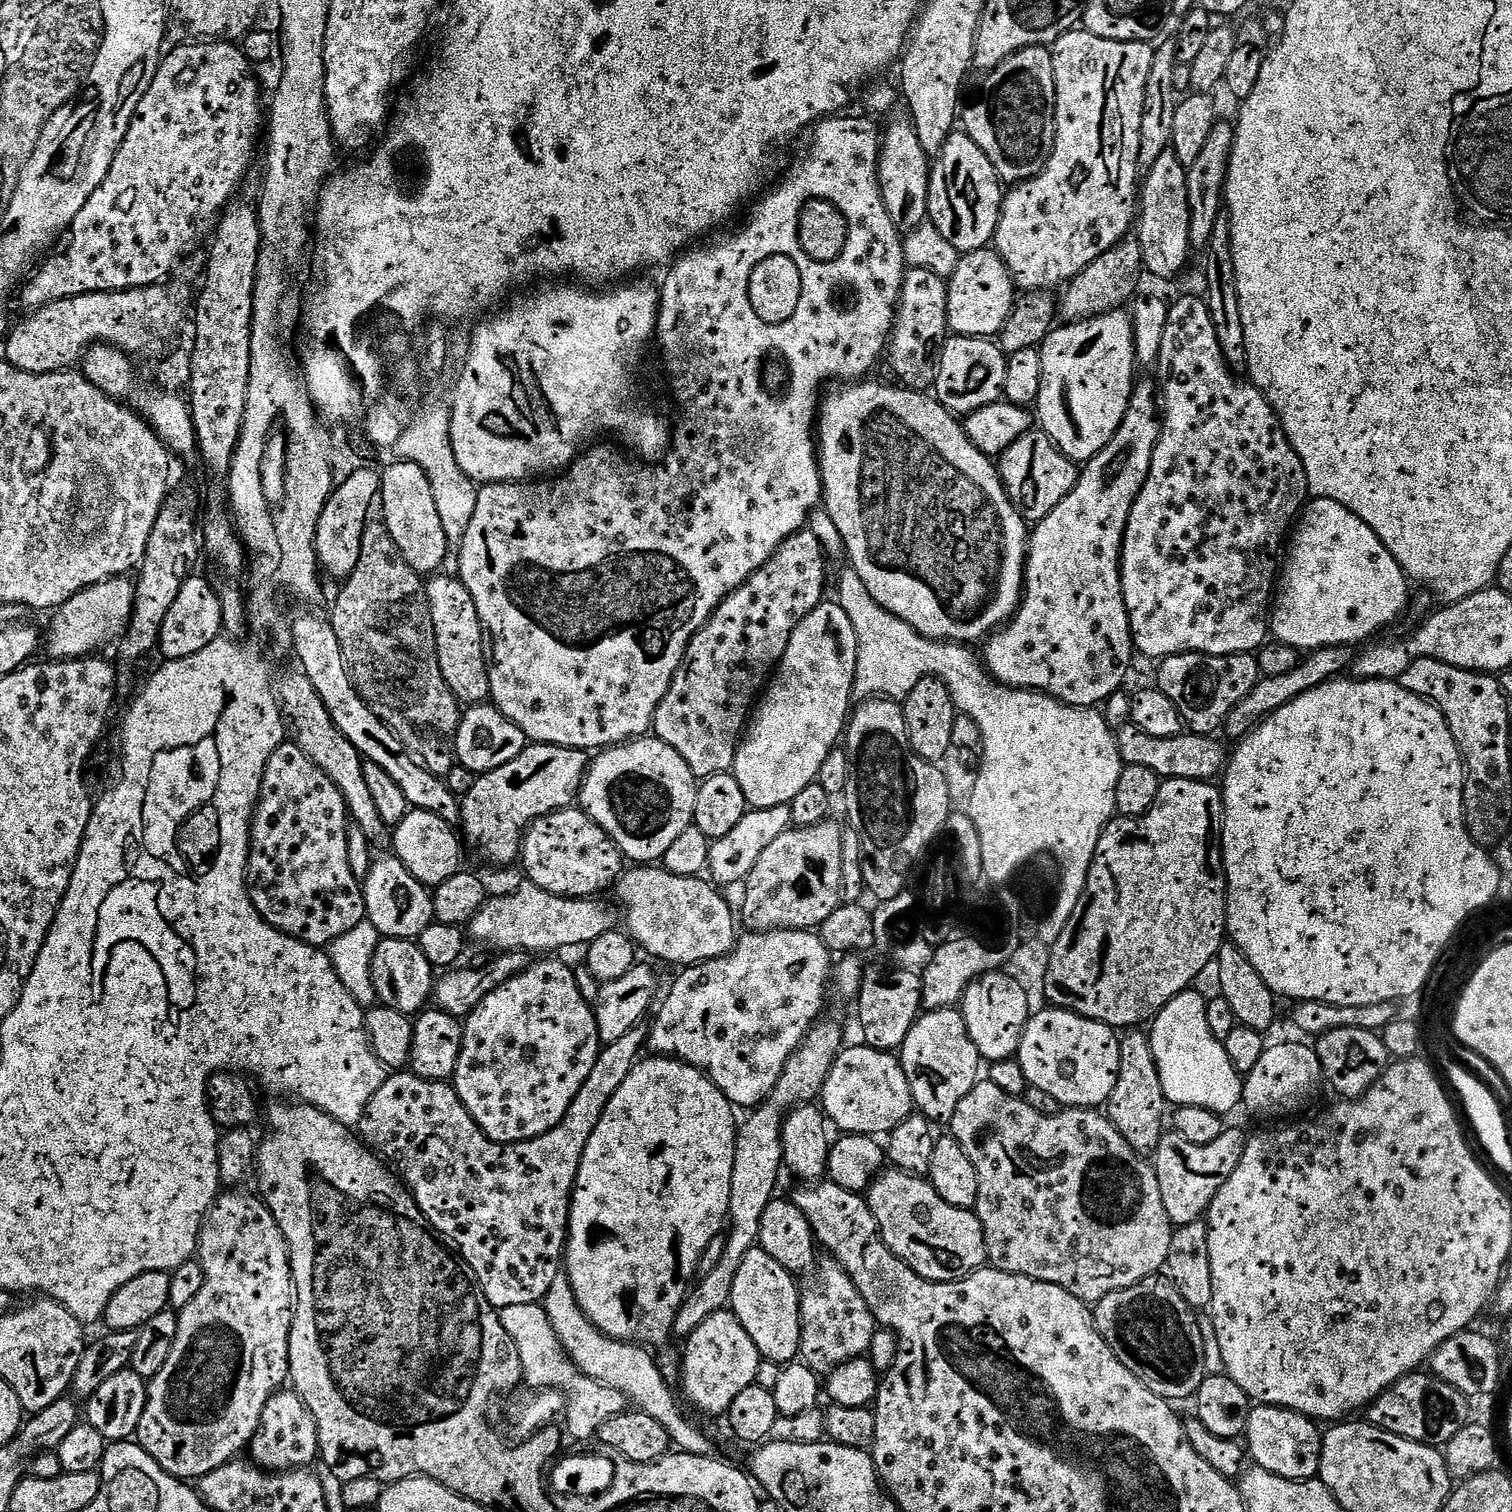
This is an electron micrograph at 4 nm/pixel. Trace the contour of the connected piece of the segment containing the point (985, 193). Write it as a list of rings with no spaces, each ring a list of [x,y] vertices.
[[[953,131],[930,168],[928,220],[961,254],[989,247],[1000,221],[1000,205],[1004,203],[1005,193],[1000,192],[1000,187],[1002,181],[994,166],[968,137],[967,131]]]

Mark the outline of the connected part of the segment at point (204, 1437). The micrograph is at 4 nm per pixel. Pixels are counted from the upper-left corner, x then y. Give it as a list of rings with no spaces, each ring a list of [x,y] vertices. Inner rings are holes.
[[[232,1190],[229,1196],[225,1194],[217,1195],[216,1202],[213,1204],[212,1209],[207,1213],[204,1218],[203,1226],[200,1228],[199,1242],[197,1244],[196,1260],[199,1262],[203,1270],[203,1284],[200,1288],[198,1295],[188,1306],[178,1312],[178,1330],[176,1331],[176,1337],[174,1338],[174,1346],[170,1350],[170,1358],[166,1358],[166,1366],[162,1366],[162,1370],[158,1370],[158,1374],[152,1377],[148,1384],[148,1401],[146,1402],[146,1410],[142,1414],[142,1422],[136,1427],[135,1439],[146,1450],[146,1454],[150,1454],[154,1458],[154,1462],[158,1462],[158,1466],[162,1466],[162,1470],[166,1470],[170,1475],[177,1476],[178,1479],[185,1482],[199,1481],[201,1476],[210,1474],[210,1470],[218,1470],[218,1466],[223,1464],[231,1464],[237,1459],[236,1456],[240,1451],[247,1449],[251,1445],[252,1440],[256,1436],[256,1431],[260,1429],[260,1419],[262,1418],[262,1410],[266,1410],[266,1402],[270,1402],[272,1393],[281,1391],[285,1387],[286,1381],[289,1379],[289,1332],[292,1329],[292,1318],[295,1312],[295,1284],[292,1280],[292,1264],[289,1262],[288,1244],[285,1241],[285,1236],[282,1234],[282,1230],[278,1226],[278,1222],[274,1218],[274,1214],[268,1209],[268,1205],[264,1203],[263,1199],[259,1195],[253,1194],[253,1196],[243,1196],[240,1190]]]

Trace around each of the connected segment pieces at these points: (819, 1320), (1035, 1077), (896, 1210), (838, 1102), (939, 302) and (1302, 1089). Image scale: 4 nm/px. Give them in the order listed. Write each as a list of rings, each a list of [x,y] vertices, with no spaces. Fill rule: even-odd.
[[[821,1259],[811,1276],[812,1281],[803,1285],[800,1294],[800,1356],[816,1373],[828,1374],[844,1363],[863,1357],[878,1325],[862,1294],[858,1294],[838,1261]]]
[[[1045,1007],[1045,1012],[1029,1015],[1028,1024],[1020,1039],[1018,1063],[1025,1081],[1032,1084],[1040,1092],[1045,1092],[1052,1100],[1057,1100],[1057,1105],[1064,1108],[1099,1109],[1107,1105],[1110,1094],[1118,1082],[1120,1069],[1120,1042],[1121,1037],[1117,1029],[1080,1016],[1076,1012],[1068,1012],[1065,1008]]]
[[[881,1171],[867,1189],[866,1199],[884,1245],[923,1280],[945,1284],[985,1267],[988,1251],[984,1227],[975,1211],[950,1206],[923,1175]]]
[[[845,1047],[836,1055],[832,1075],[826,1078],[819,1099],[824,1100],[822,1111],[844,1134],[875,1137],[876,1132],[887,1134],[908,1116],[913,1115],[914,1105],[910,1086],[899,1059],[891,1052],[879,1052],[876,1048]]]
[[[908,268],[904,273],[899,303],[896,305],[896,317],[886,347],[886,360],[888,358],[892,363],[892,372],[900,379],[896,380],[905,388],[927,393],[936,382],[936,361],[940,345],[948,339],[949,335],[947,283],[942,278],[938,278],[938,274],[930,274],[930,270]]]
[[[1269,1043],[1264,1053],[1258,1058],[1258,1064],[1243,1077],[1243,1111],[1253,1112],[1256,1116],[1280,1116],[1283,1112],[1292,1112],[1312,1092],[1312,1083],[1318,1080],[1318,1065],[1311,1047],[1303,1048],[1300,1044]]]

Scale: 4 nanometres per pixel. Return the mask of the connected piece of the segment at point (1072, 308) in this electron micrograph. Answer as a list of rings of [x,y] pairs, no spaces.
[[[1121,242],[1108,252],[1103,252],[1098,259],[1078,273],[1067,285],[1068,293],[1058,304],[1058,312],[1068,322],[1088,320],[1100,316],[1103,312],[1117,311],[1128,299],[1137,295],[1136,279],[1142,276],[1140,249],[1135,243]]]

